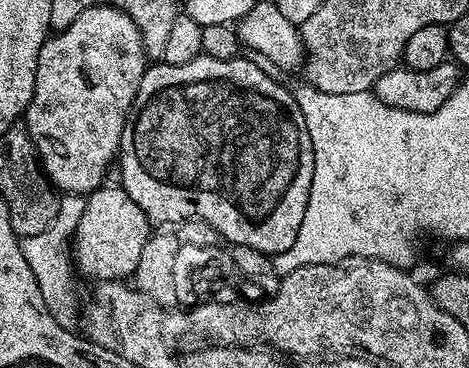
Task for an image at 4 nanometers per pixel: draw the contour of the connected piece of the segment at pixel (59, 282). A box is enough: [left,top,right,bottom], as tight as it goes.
[21,194,86,325]

